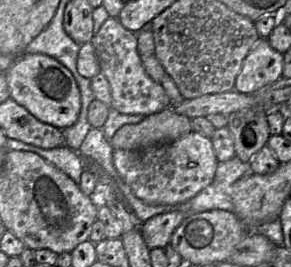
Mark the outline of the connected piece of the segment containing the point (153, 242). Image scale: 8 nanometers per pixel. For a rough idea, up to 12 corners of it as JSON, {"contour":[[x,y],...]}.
{"contour":[[161,213],[140,224],[148,248],[165,249],[188,216]]}

